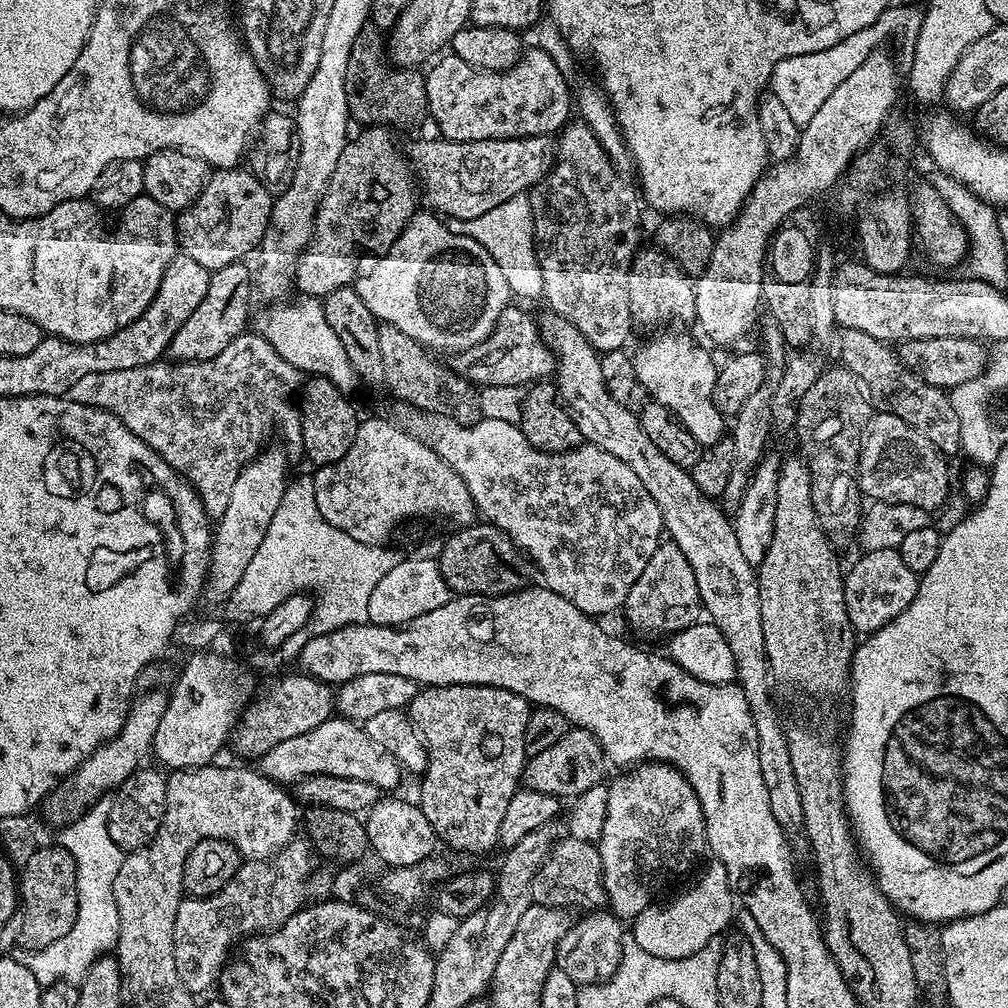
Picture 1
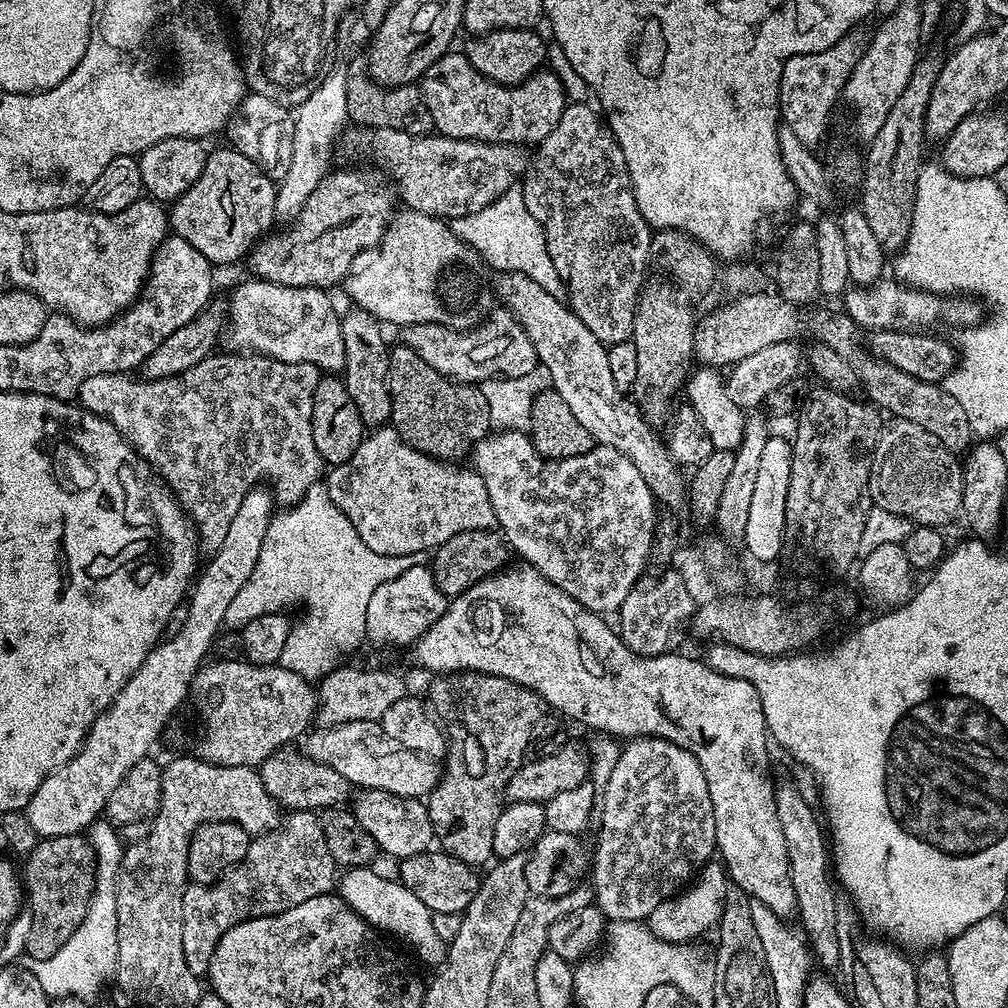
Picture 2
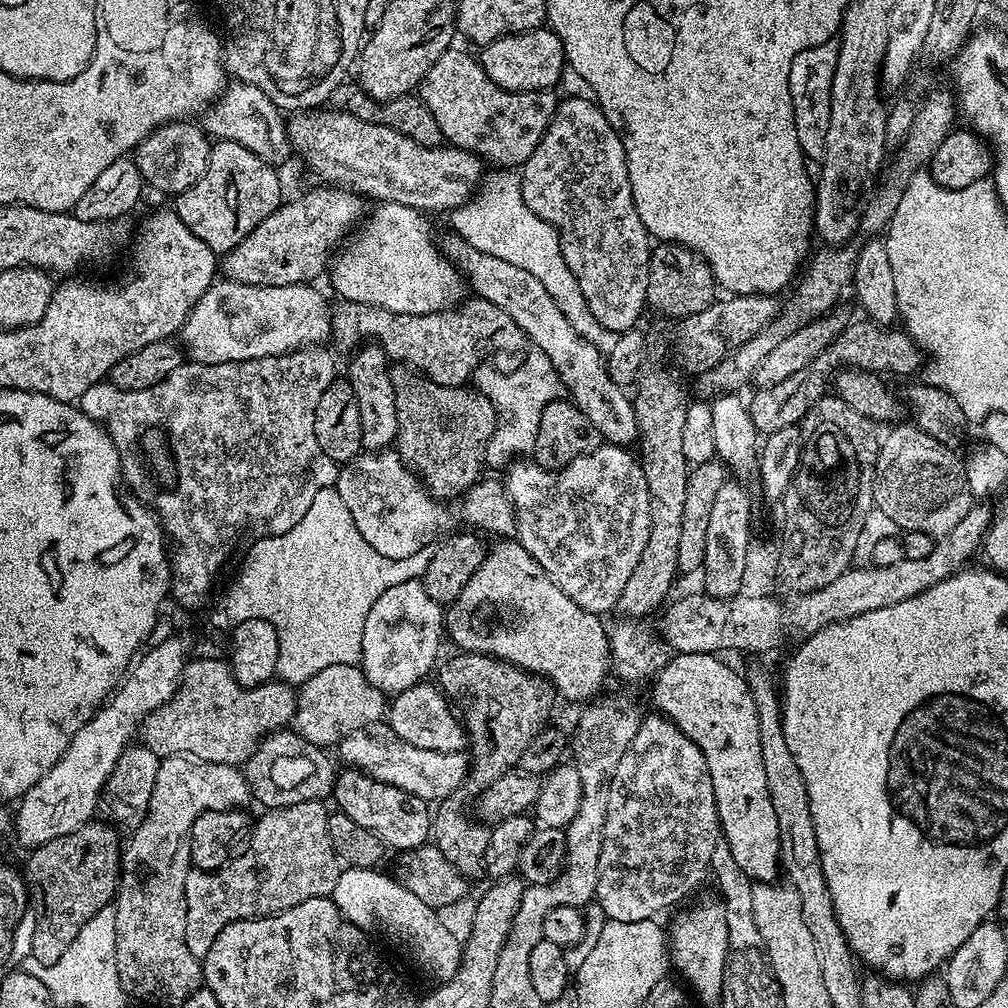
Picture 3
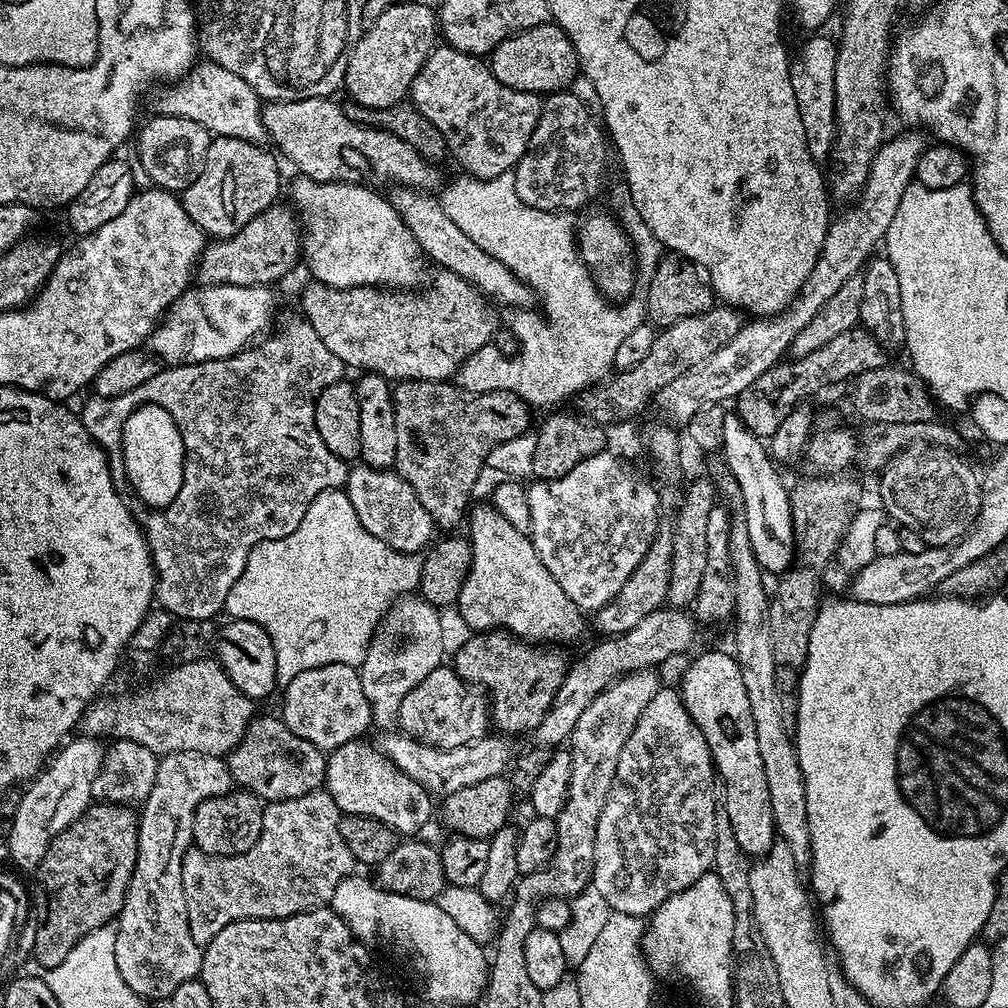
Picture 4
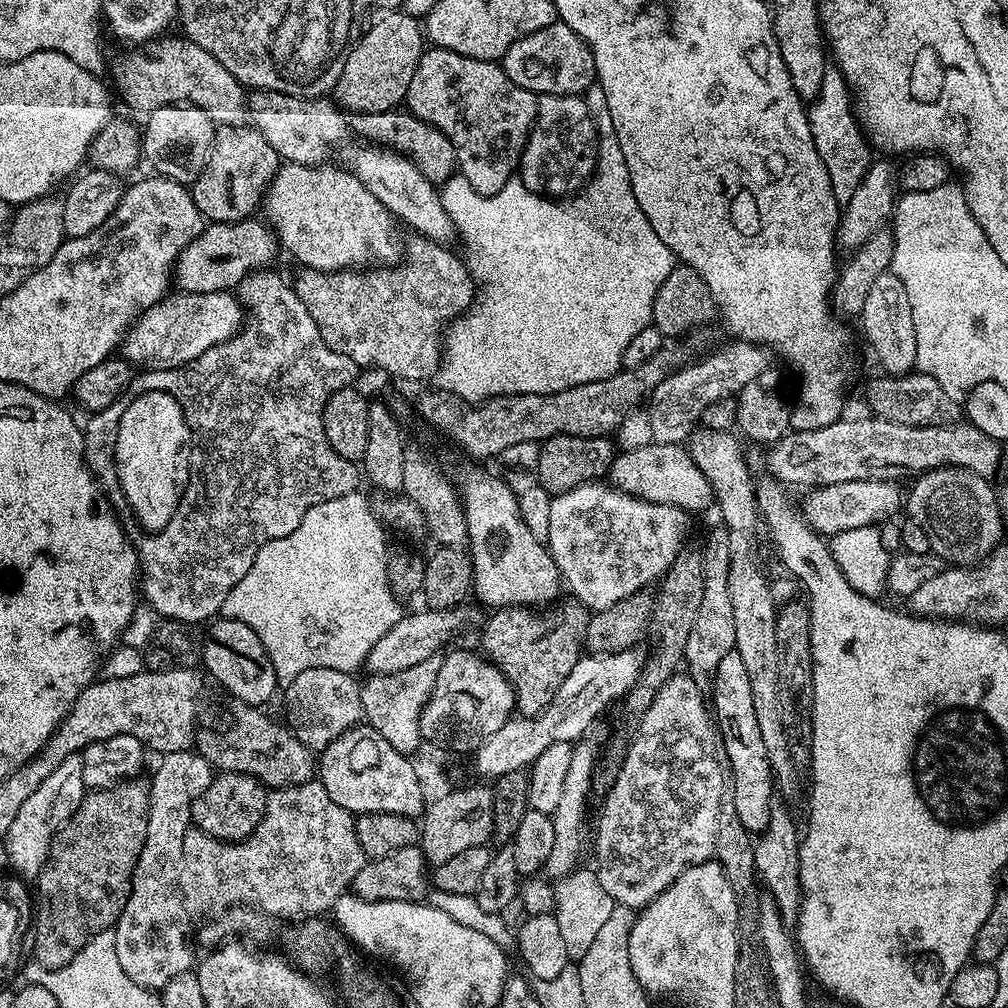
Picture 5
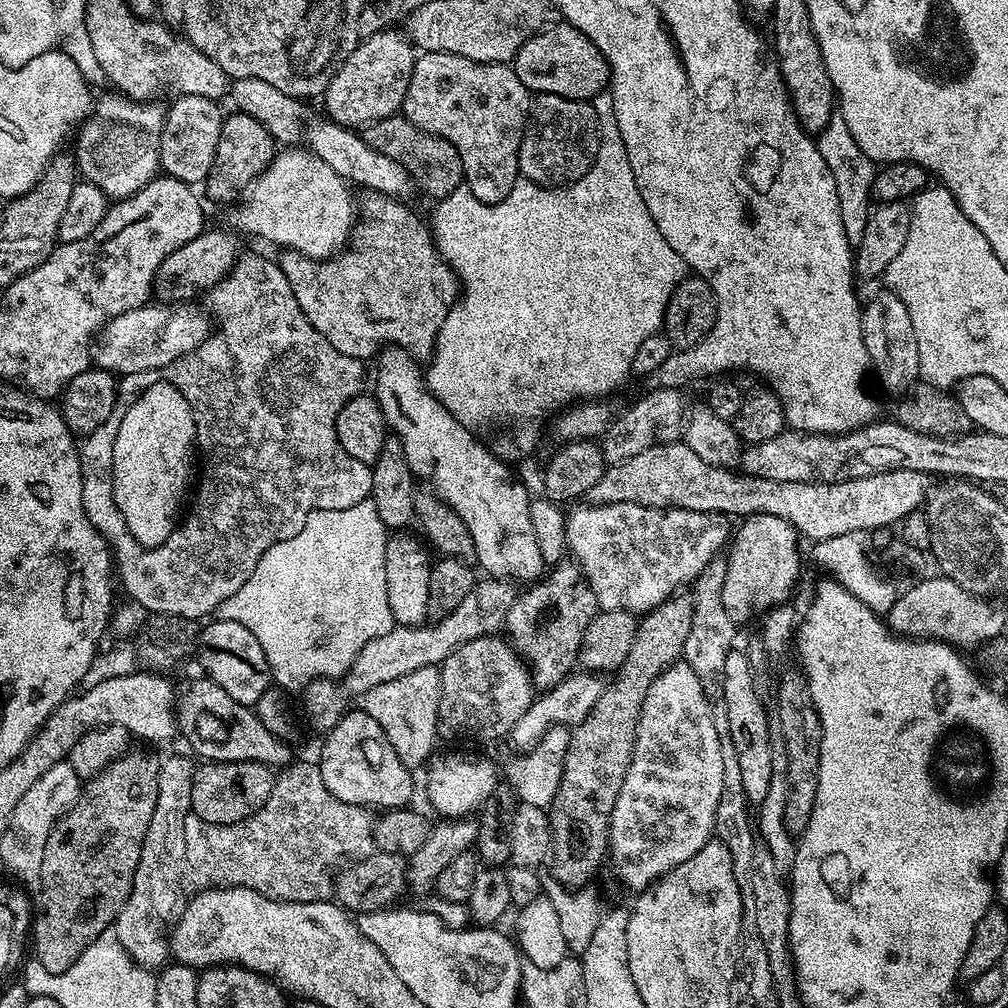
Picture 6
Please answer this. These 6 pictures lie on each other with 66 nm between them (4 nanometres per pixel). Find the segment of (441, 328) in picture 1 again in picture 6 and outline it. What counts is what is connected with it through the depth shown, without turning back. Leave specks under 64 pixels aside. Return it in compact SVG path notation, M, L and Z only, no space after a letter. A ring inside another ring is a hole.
M288 146L277 151L266 170L249 186L246 195L239 202L233 203L227 209L229 229L237 233L249 232L252 236L261 236L272 244L277 244L277 249L300 252L315 260L329 259L347 245L354 225L358 220L358 204L352 200L353 189L348 181L343 180L322 158L318 158L304 146Z

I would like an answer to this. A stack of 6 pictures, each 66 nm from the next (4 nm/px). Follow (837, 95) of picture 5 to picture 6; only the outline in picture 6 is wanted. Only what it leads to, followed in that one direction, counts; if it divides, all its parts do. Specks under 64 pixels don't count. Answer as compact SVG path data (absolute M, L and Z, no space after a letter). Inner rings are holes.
M834 118L818 133L818 143L822 159L830 166L830 174L834 174L834 186L838 189L838 210L842 210L842 226L848 243L855 246L862 242L866 222L870 215L870 197L872 183L878 168L866 154L862 154L862 146L854 142L854 134L846 127L841 118Z

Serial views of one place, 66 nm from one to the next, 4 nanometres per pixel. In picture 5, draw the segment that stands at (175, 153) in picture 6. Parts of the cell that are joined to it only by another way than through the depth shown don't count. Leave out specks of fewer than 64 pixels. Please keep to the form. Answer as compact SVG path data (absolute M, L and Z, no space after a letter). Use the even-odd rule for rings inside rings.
M171 104L162 106L158 110L147 113L145 124L142 124L142 156L153 173L165 176L179 184L190 186L202 174L206 166L206 158L210 154L212 140L216 137L217 125L212 123L211 118L201 108L194 108L191 104Z

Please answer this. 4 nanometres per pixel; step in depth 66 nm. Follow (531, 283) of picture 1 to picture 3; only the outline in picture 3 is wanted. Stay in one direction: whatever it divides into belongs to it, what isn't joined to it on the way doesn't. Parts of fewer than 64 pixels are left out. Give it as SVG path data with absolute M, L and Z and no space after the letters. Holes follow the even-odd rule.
M500 170L497 173L497 176L489 175L462 207L452 209L451 231L470 242L470 246L494 258L503 258L514 266L522 266L522 270L530 270L530 274L534 274L534 278L546 286L546 294L558 302L558 310L566 314L570 326L574 326L578 335L590 341L601 353L607 354L610 346L614 346L617 333L605 330L594 318L594 314L590 314L574 274L562 258L556 228L535 216L524 204L520 193L520 177L515 171Z

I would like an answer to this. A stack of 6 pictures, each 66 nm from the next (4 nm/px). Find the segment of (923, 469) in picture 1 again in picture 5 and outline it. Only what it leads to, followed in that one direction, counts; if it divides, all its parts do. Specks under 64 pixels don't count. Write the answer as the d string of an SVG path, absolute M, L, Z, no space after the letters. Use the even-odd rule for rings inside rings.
M930 468L915 477L912 489L906 492L907 519L914 521L922 530L926 530L926 538L930 538L932 552L941 560L952 566L975 566L985 560L1005 539L1005 517L1000 515L998 492L992 488L987 479L974 474L965 468Z

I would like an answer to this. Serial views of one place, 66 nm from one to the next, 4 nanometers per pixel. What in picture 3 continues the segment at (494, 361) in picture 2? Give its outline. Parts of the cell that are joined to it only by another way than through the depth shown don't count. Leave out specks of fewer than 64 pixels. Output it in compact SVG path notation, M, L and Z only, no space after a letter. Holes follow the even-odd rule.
M472 298L466 304L459 310L446 312L398 314L375 308L373 304L340 302L332 312L331 339L347 350L355 349L361 342L378 342L389 361L407 362L434 382L459 388L473 379L474 373L483 365L480 363L484 356L490 355L499 344L516 344L522 340L519 326L506 310L498 310L494 302Z

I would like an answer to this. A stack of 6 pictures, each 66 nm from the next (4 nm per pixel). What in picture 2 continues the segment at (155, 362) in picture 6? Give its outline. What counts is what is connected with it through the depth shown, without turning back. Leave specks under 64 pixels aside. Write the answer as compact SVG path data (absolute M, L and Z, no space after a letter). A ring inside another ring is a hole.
M248 278L232 292L226 308L226 340L236 348L261 352L261 357L287 364L315 364L328 374L344 367L341 313L336 312L327 291L322 288L295 288L272 284L269 280Z

